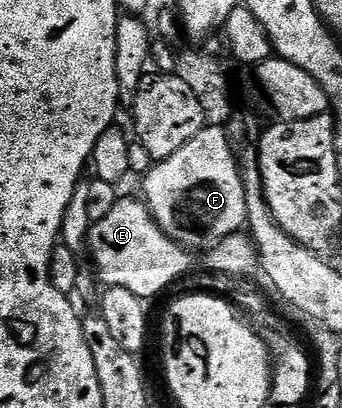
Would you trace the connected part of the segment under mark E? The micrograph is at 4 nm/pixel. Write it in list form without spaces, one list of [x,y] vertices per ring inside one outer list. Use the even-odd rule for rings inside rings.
[[[126,196],[116,203],[116,207],[112,207],[112,211],[108,211],[108,215],[104,215],[104,219],[91,224],[88,253],[89,249],[94,260],[93,268],[103,286],[128,287],[132,295],[140,295],[144,299],[151,299],[161,289],[168,288],[189,267],[191,257],[187,250],[164,235],[145,201],[133,201]]]

